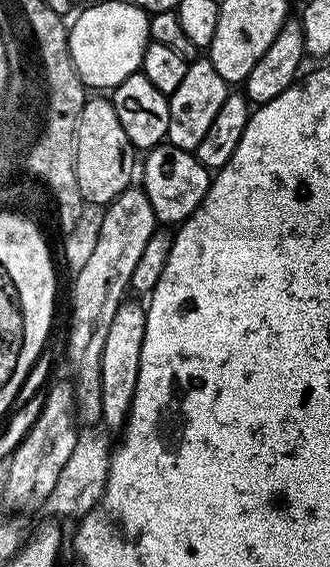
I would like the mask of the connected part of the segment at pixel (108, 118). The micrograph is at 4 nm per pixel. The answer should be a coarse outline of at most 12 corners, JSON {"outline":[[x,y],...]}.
{"outline":[[110,99],[84,102],[77,190],[91,206],[132,187],[137,152]]}

